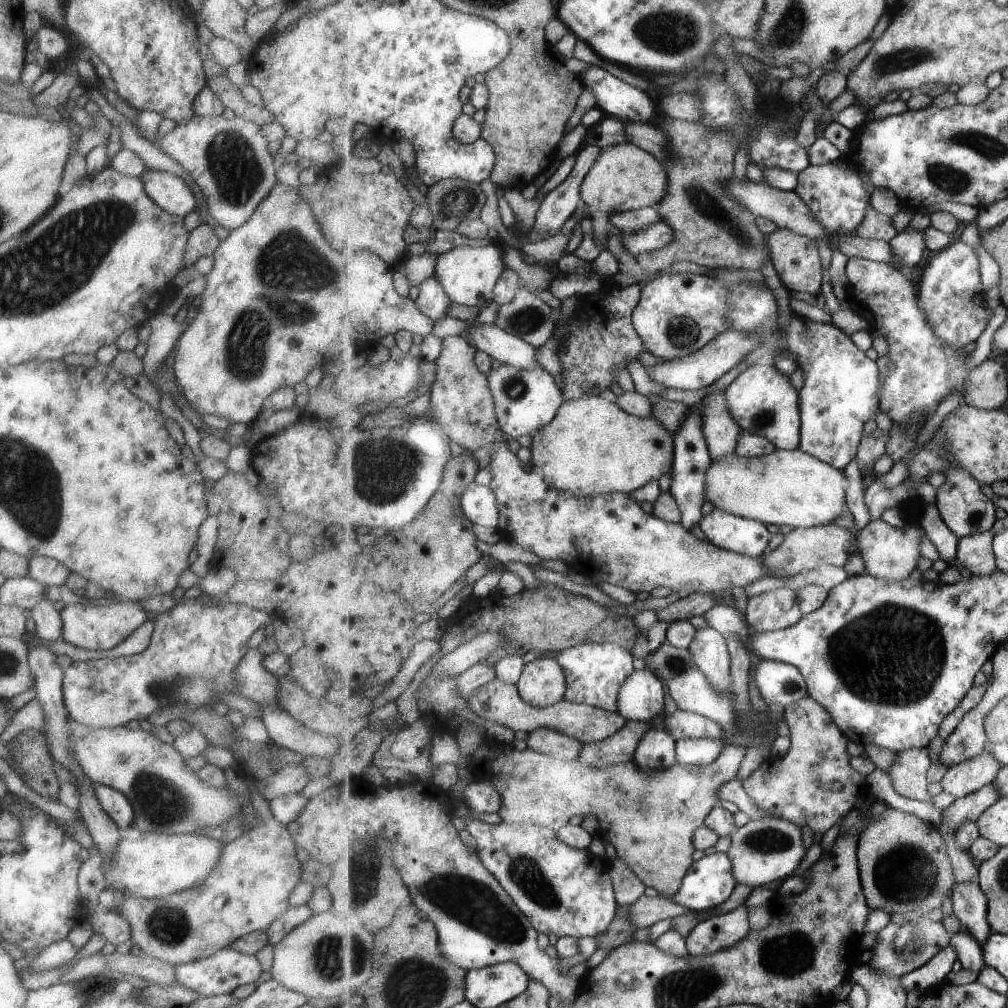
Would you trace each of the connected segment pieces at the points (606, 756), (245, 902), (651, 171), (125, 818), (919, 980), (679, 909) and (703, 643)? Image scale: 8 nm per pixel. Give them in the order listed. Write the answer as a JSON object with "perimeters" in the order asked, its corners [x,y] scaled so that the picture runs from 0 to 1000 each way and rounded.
{"perimeters":[[[[624,714],[608,730],[579,737],[574,753],[578,758],[591,761],[625,757],[629,754],[635,734],[642,728],[644,722],[645,719],[640,716]]],[[[251,788],[247,792],[247,798],[252,802],[258,815],[248,823],[241,823],[235,832],[223,838],[217,857],[199,875],[199,879],[171,886],[163,891],[116,889],[115,903],[129,920],[129,932],[132,937],[138,939],[143,947],[164,954],[168,958],[199,952],[210,948],[214,943],[226,940],[239,929],[252,924],[263,925],[273,911],[286,903],[286,888],[296,877],[298,869],[298,857],[294,851],[295,841],[284,821],[276,817],[269,809],[265,795],[256,788]]],[[[627,141],[603,145],[576,182],[576,194],[580,202],[590,208],[608,211],[654,204],[665,185],[663,169],[649,153],[630,145]]],[[[89,776],[97,800],[112,813],[112,816],[121,824],[128,824],[133,809],[126,792],[116,784],[97,777]]],[[[944,938],[936,940],[920,956],[895,968],[895,979],[902,986],[904,983],[920,985],[923,981],[931,980],[943,964],[950,947]]],[[[652,887],[649,890],[638,888],[625,900],[625,914],[633,921],[648,919],[655,913],[676,909],[686,905],[679,897],[670,895],[666,890]]],[[[705,621],[693,624],[682,644],[711,686],[723,688],[726,685],[726,651],[720,630]]]]}

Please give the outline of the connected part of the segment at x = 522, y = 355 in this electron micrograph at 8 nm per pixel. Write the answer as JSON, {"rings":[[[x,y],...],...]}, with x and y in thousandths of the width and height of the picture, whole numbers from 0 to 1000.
{"rings":[[[471,320],[462,328],[467,342],[486,351],[496,360],[505,360],[520,366],[537,362],[533,357],[533,346],[514,333],[505,331],[489,320]]]}

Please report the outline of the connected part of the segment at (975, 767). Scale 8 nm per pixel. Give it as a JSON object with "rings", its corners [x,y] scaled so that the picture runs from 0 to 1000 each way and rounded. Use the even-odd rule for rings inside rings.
{"rings":[[[973,748],[941,761],[934,774],[935,782],[949,793],[955,793],[986,776],[995,762],[986,750]]]}

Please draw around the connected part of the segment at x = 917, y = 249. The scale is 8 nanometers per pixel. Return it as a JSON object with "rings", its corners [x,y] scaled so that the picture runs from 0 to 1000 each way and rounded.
{"rings":[[[896,229],[888,234],[882,242],[887,255],[885,265],[901,272],[903,272],[904,266],[910,264],[916,254],[916,248],[919,246],[915,230],[907,229]]]}

